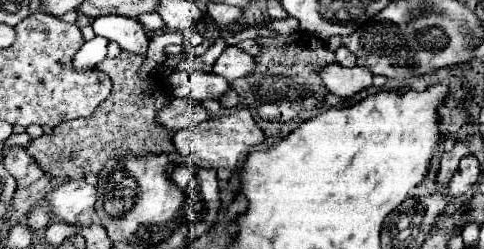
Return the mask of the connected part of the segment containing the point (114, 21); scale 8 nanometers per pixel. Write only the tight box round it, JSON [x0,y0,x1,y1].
[92,16,148,54]

